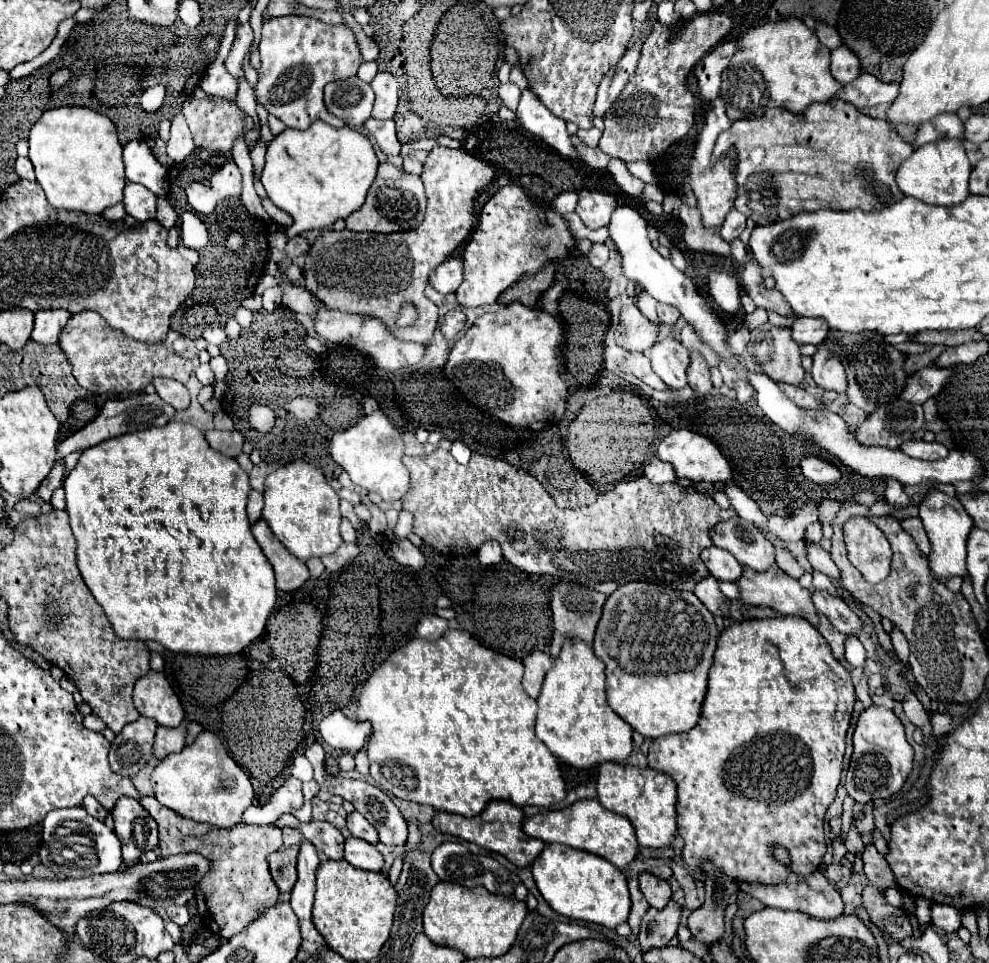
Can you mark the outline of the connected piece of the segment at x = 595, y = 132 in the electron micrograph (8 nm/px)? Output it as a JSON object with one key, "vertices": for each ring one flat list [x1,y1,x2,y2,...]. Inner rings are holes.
{"vertices":[[594,127,589,130,579,129,576,134,584,144,592,148,597,148,602,132]]}

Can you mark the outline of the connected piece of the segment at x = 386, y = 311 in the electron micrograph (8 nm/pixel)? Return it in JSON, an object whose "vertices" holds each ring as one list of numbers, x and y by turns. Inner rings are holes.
{"vertices":[[435,146,425,160,421,178,429,200,425,218,417,228,393,234,325,230,311,244,303,274,305,288,327,308,377,318,395,338,423,344,433,338,439,322,437,306,423,294,427,276,471,234,475,224,475,200,479,192,495,180,495,168,465,150],[403,302,413,302,419,308,419,318,409,326,409,332,395,326]]}

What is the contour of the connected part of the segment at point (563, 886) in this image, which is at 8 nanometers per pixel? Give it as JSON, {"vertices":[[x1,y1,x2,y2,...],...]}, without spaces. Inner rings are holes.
{"vertices":[[547,844,531,864,531,872,547,904,567,918,595,922,611,930,629,918,631,900,627,880,621,870,617,870,601,856,593,856,577,848,567,848,563,844]]}

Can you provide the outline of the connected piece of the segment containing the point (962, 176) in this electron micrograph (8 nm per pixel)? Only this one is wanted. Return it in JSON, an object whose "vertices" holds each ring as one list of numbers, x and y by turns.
{"vertices":[[941,138,937,142,921,146,899,166,897,184,905,196,913,196,925,204,953,206,969,196,969,174,971,164,965,154,963,142,957,138]]}

